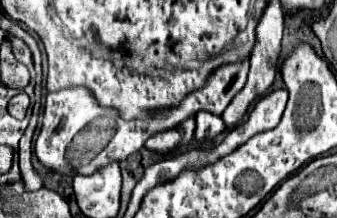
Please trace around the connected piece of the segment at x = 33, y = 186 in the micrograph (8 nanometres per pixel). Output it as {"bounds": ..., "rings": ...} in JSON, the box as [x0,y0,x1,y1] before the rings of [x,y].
{"bounds":[20,142,42,190],"rings":[[[26,142],[20,146],[20,172],[22,172],[22,180],[26,190],[40,190],[42,188],[42,178],[40,174],[34,170],[32,166],[32,142]]]}

